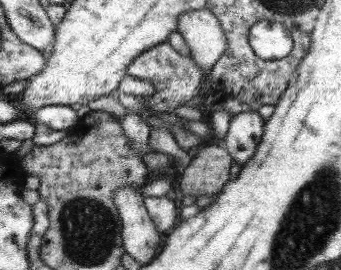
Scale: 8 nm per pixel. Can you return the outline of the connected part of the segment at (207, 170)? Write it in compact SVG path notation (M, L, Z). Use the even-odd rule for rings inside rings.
M213 143L200 148L192 154L192 159L183 170L182 181L180 181L179 195L218 195L223 188L230 182L230 167L232 167L233 157L225 148L220 148Z

